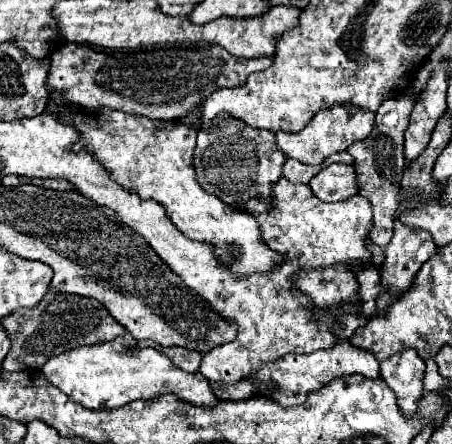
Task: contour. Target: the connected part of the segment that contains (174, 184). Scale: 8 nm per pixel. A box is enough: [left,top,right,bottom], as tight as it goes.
[45,90,281,274]

